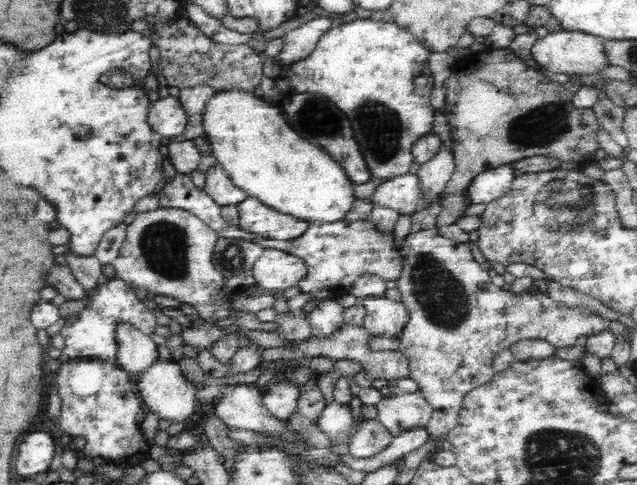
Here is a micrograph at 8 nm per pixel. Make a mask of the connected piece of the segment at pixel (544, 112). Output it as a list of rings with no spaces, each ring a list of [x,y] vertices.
[[[478,46],[467,60],[456,62],[451,76],[444,83],[446,104],[443,109],[452,134],[456,167],[445,190],[437,200],[441,210],[435,218],[435,227],[453,226],[459,218],[465,216],[465,210],[472,204],[467,197],[469,186],[477,176],[490,168],[537,155],[554,156],[565,162],[576,162],[580,165],[585,161],[591,161],[591,156],[600,148],[595,134],[600,128],[599,118],[593,114],[594,112],[587,116],[587,110],[575,108],[571,102],[575,92],[585,82],[585,79],[580,79],[557,84],[553,80],[548,80],[541,76],[540,72],[534,72],[509,47]]]

